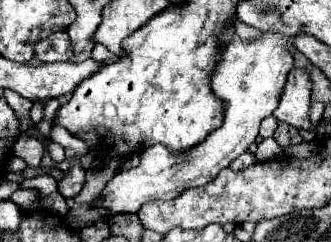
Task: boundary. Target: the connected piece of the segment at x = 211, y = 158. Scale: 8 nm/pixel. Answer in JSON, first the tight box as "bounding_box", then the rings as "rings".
{"bounding_box":[69,32,293,222],"rings":[[[263,32],[255,40],[231,40],[223,48],[211,78],[213,94],[225,104],[221,128],[213,130],[203,144],[179,156],[173,156],[163,146],[145,148],[139,156],[139,166],[131,170],[119,170],[103,188],[103,196],[97,200],[97,204],[77,206],[73,200],[69,200],[69,216],[83,222],[93,222],[109,214],[137,212],[145,202],[173,200],[175,194],[213,180],[221,168],[227,168],[237,156],[247,152],[259,134],[259,122],[273,114],[275,106],[279,104],[287,72],[293,68],[291,50],[291,38],[279,32]]]}

